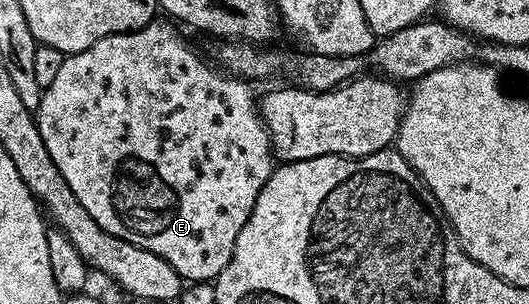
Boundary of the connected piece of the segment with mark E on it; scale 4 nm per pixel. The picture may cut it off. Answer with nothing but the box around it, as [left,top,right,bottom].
[34,20,274,282]

